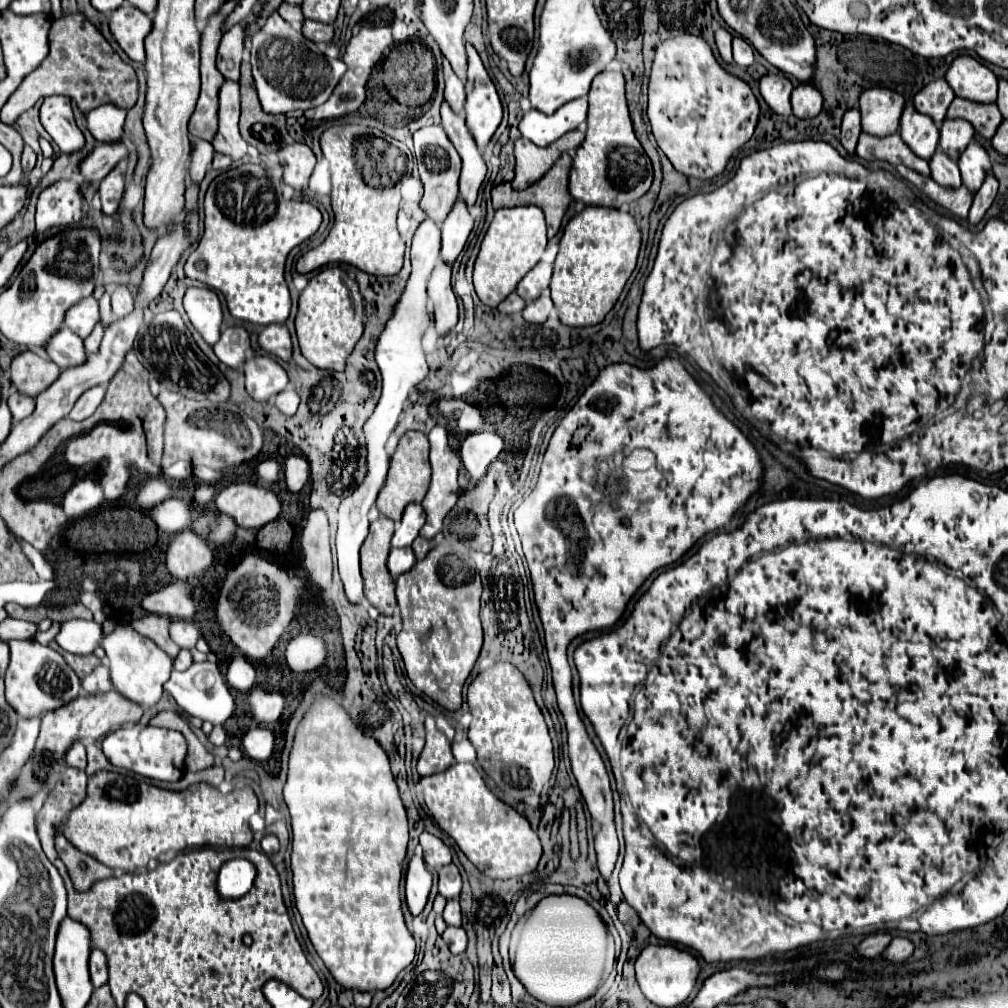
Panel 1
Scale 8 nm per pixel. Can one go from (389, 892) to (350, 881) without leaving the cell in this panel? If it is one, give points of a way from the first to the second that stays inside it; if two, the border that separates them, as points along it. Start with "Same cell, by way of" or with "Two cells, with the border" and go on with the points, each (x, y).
Same cell, by way of (351, 889)

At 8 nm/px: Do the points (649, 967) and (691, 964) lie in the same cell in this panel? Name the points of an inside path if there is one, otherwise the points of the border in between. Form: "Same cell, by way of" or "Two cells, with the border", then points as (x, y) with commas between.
Same cell, by way of (651, 968)

